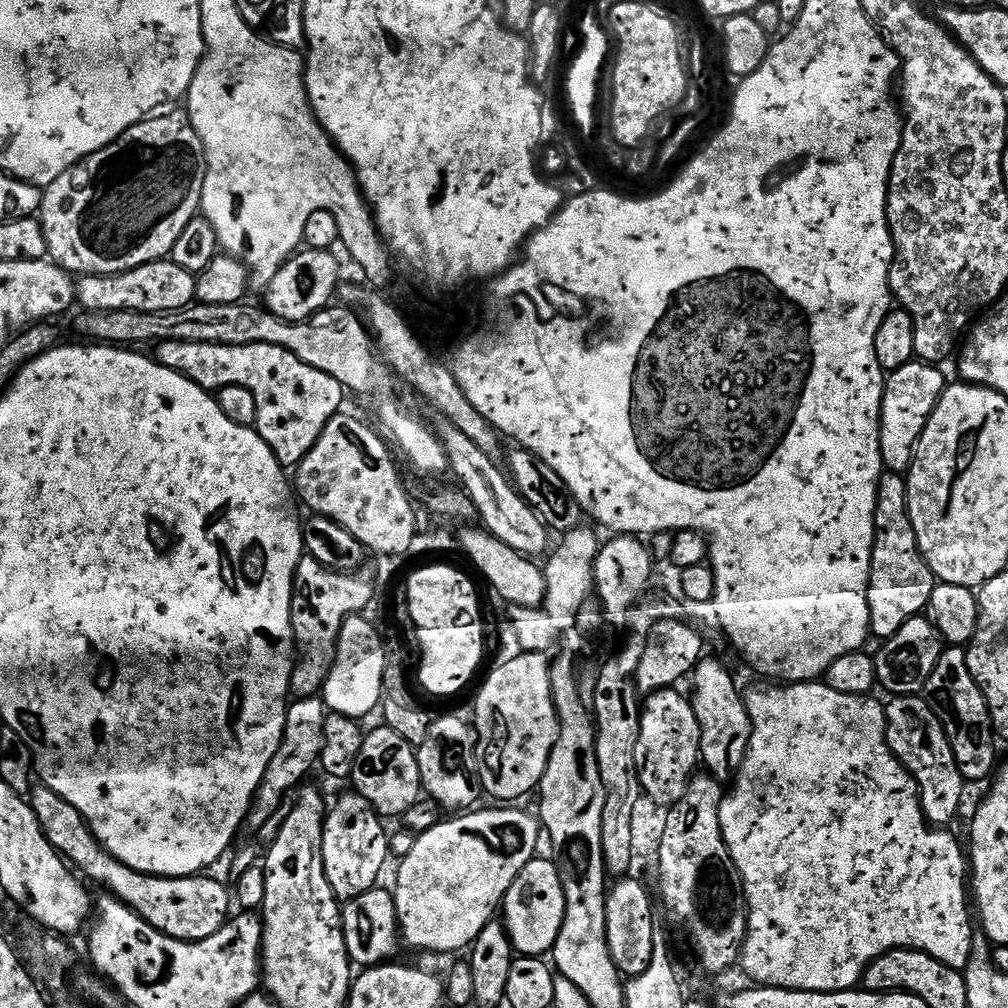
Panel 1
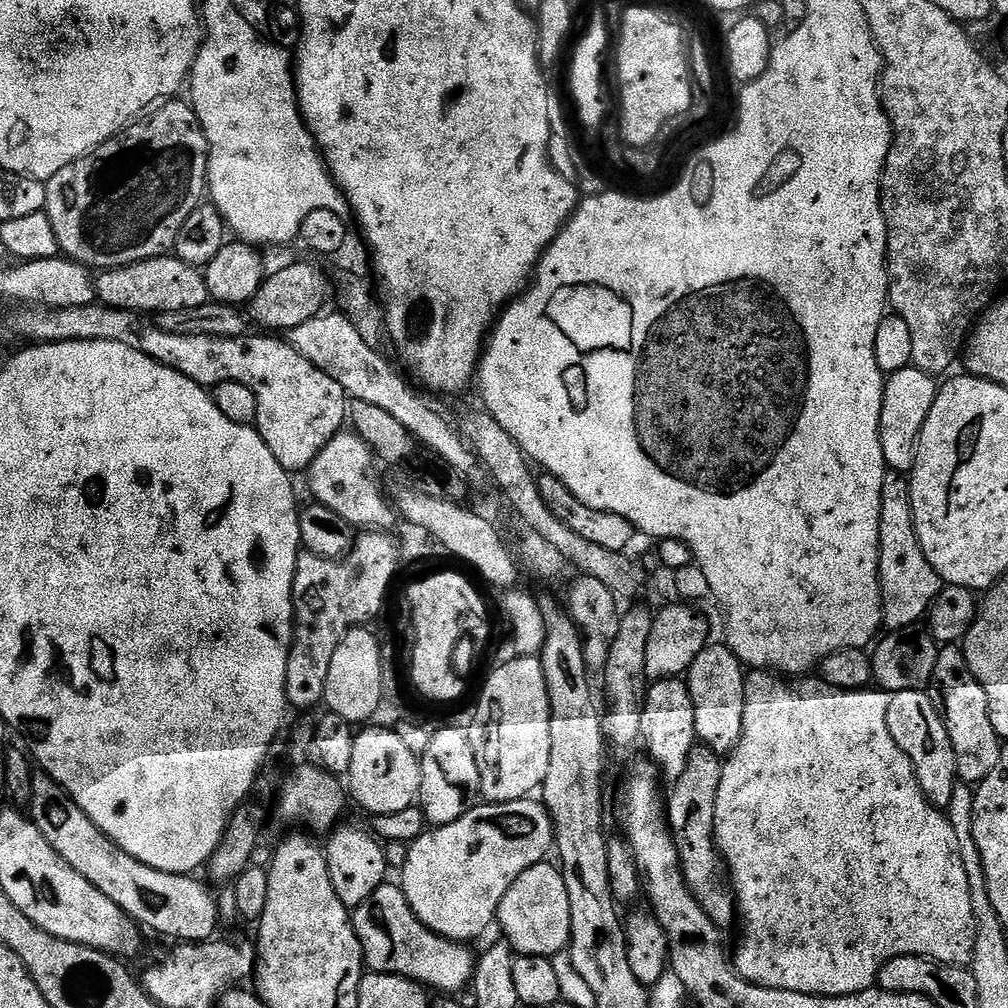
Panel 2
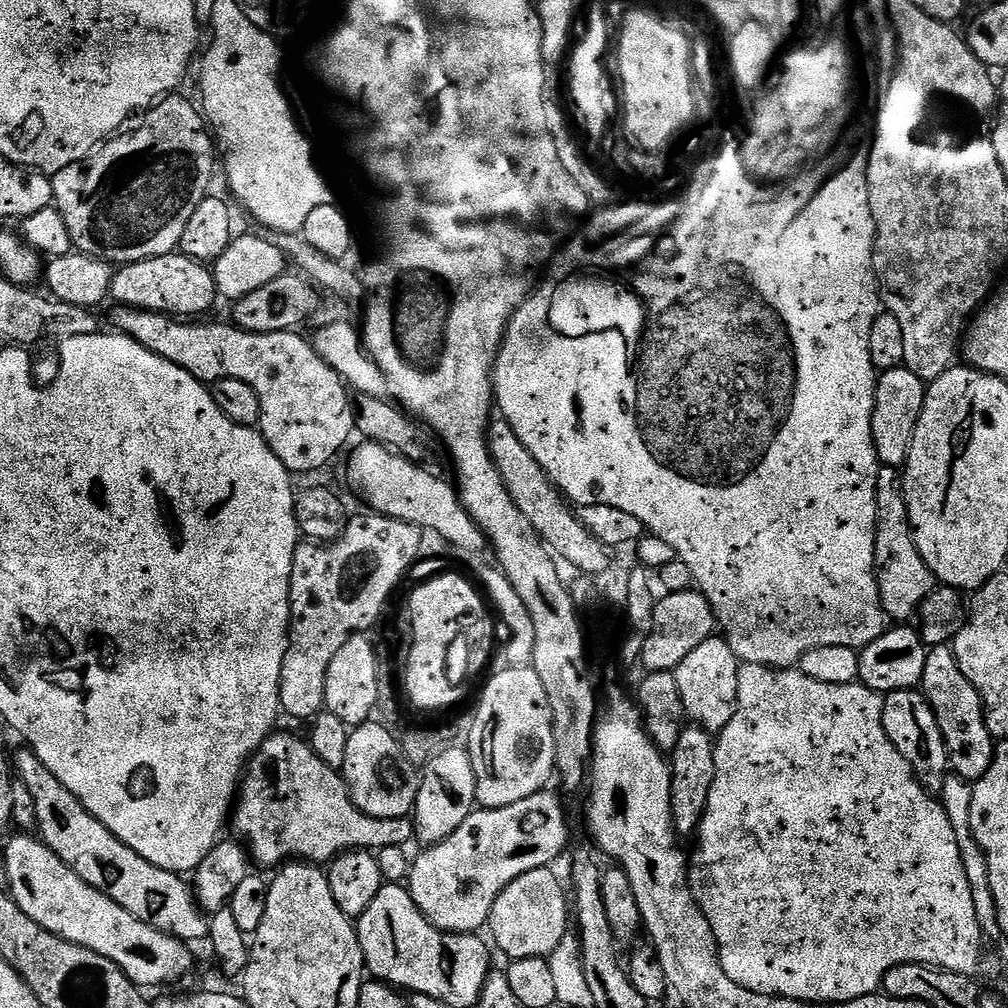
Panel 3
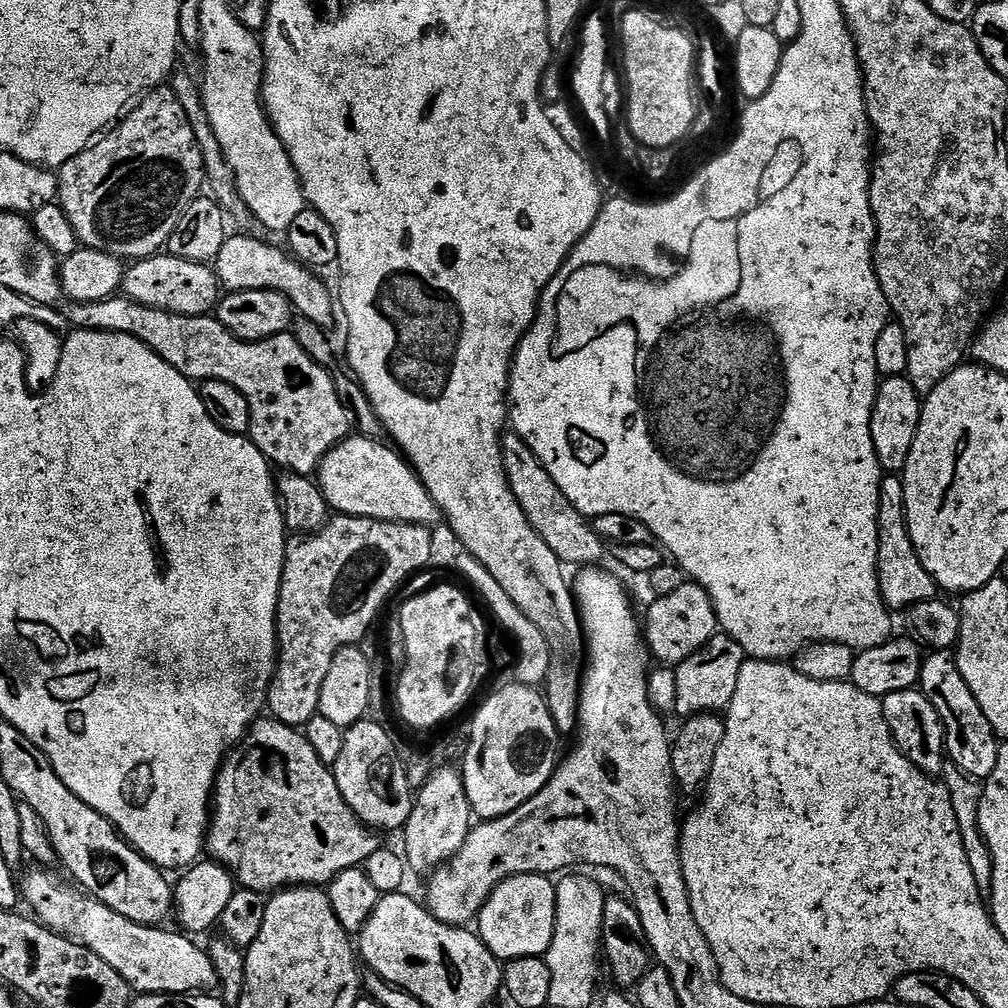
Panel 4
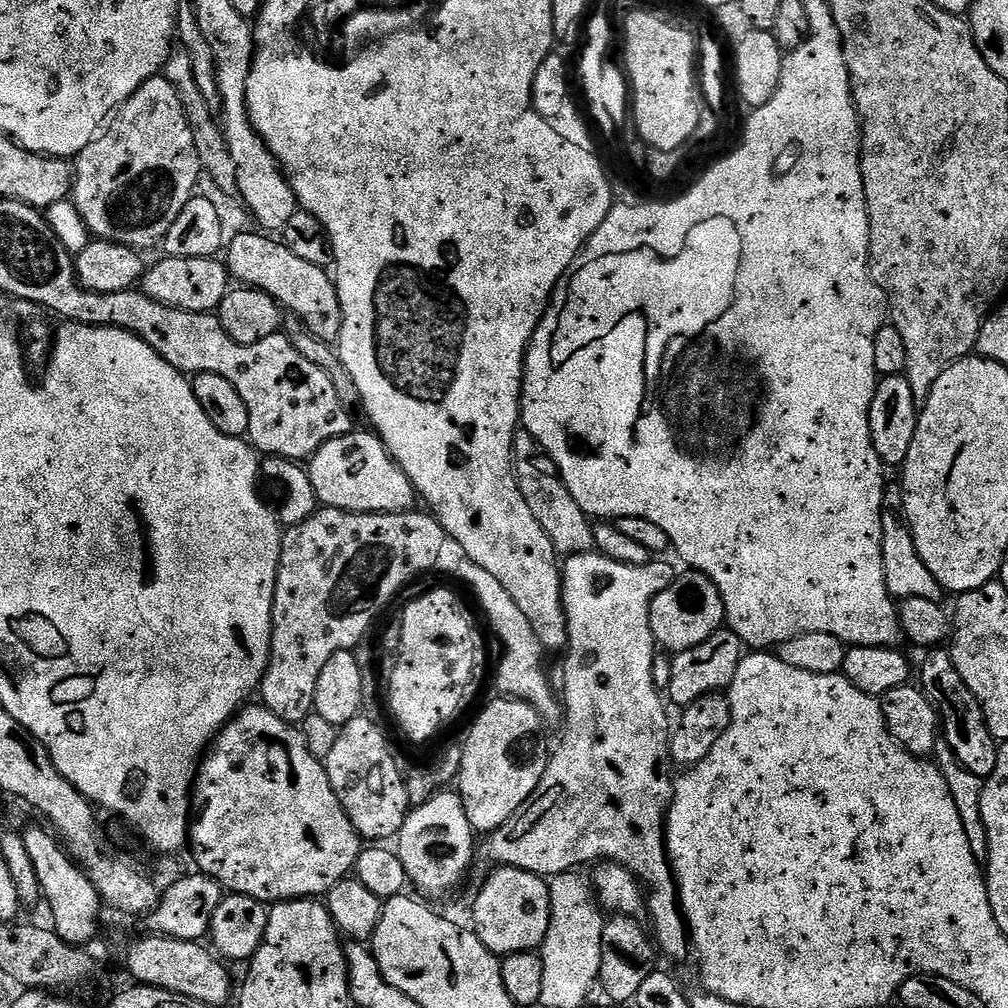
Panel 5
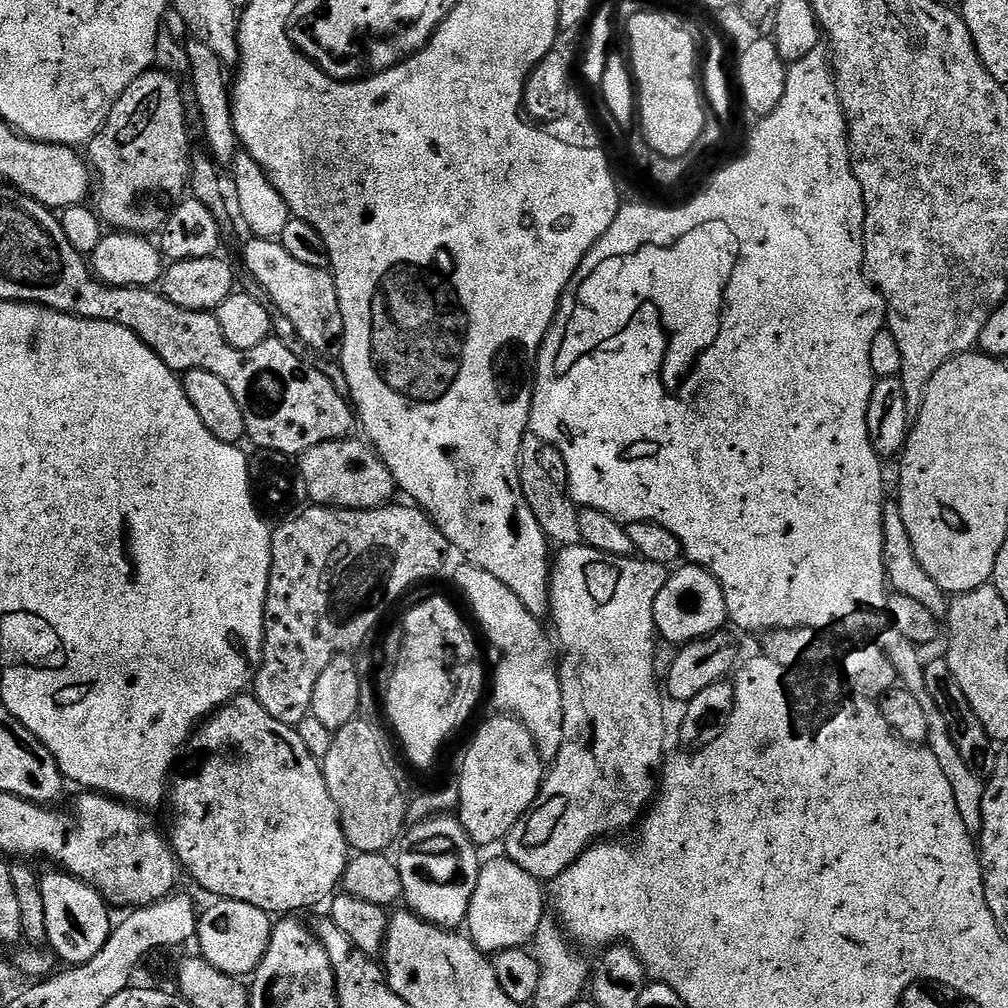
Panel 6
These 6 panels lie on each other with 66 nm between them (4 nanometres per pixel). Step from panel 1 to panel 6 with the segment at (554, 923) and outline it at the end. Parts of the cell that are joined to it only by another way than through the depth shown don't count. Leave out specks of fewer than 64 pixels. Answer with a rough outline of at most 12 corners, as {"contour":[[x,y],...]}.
{"contour":[[485,859],[466,921],[485,954],[531,945],[541,881]]}

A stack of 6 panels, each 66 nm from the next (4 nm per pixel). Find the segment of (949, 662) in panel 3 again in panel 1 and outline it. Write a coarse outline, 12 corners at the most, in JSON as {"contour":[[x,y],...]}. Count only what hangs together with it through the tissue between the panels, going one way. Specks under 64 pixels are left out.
{"contour":[[945,647],[924,692],[965,781],[998,764],[988,703],[963,647]]}

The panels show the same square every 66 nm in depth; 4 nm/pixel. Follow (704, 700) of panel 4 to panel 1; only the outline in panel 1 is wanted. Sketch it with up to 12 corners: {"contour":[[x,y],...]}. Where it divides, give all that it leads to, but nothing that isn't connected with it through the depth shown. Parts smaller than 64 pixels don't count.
{"contour":[[720,660],[690,677],[700,758],[728,782],[748,752],[752,719]]}

